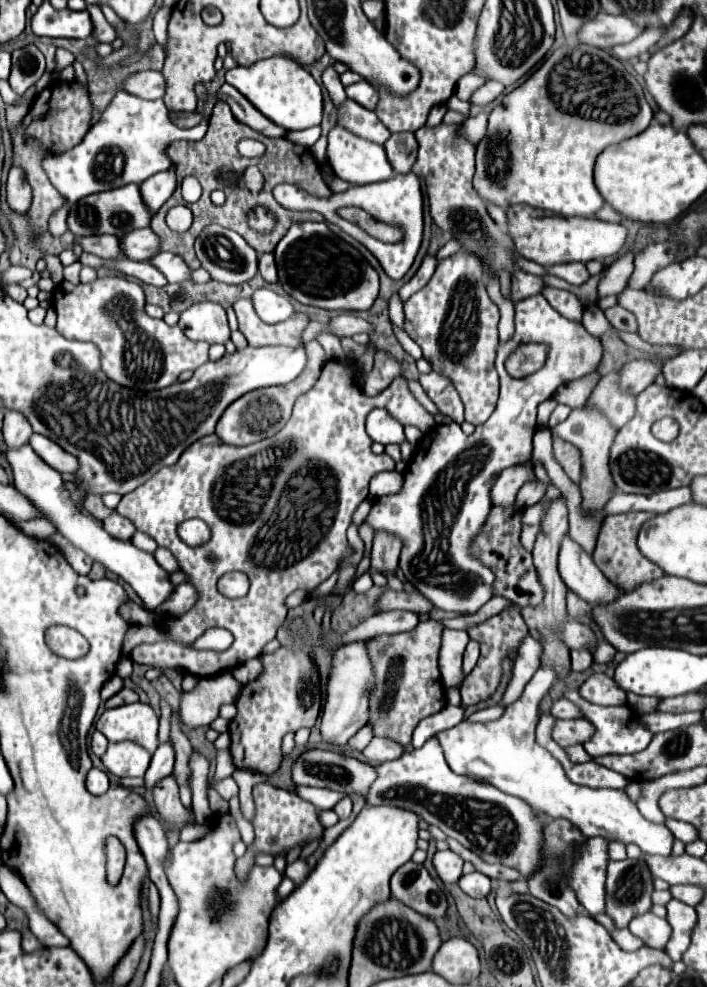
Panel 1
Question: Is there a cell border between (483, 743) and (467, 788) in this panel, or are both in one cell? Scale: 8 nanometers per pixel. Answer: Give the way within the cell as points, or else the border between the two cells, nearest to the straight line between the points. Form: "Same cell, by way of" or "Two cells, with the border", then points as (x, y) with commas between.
Two cells, with the border (435, 737), (442, 747), (448, 766), (456, 774), (492, 784), (493, 787), (499, 788), (502, 792), (507, 792), (509, 795), (522, 799)

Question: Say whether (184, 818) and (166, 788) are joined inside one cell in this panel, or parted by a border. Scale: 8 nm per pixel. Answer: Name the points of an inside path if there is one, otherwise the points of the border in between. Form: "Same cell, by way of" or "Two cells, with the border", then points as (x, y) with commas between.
Same cell, by way of (169, 806)

